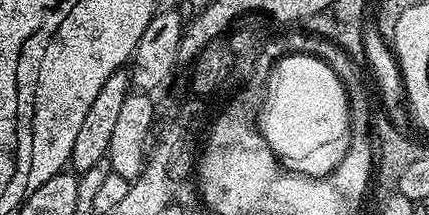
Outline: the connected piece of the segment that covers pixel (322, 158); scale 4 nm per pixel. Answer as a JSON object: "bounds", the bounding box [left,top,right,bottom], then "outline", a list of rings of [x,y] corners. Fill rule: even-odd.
{"bounds":[261,52,351,178],"outline":[[[290,52],[273,65],[265,88],[261,135],[290,174],[323,178],[333,173],[351,149],[349,97],[328,61],[297,53]]]}

